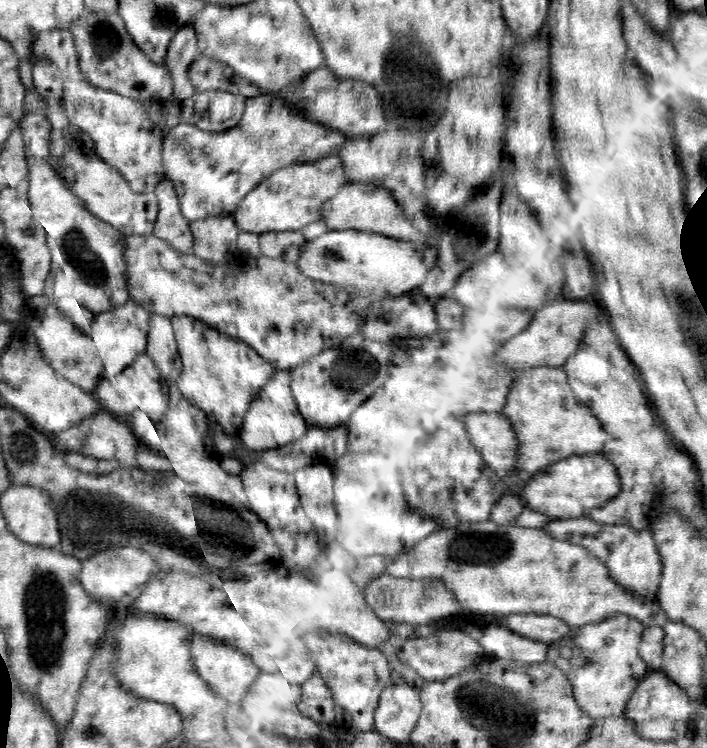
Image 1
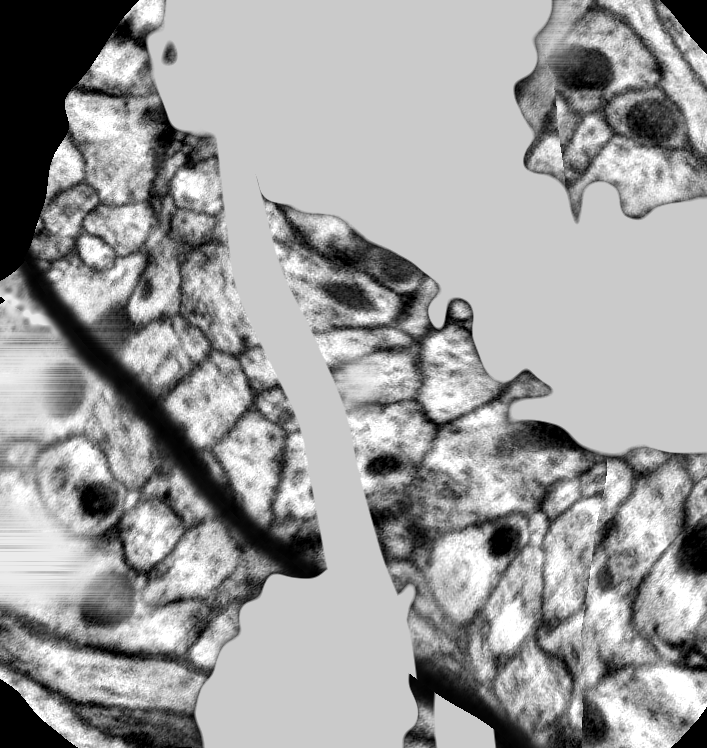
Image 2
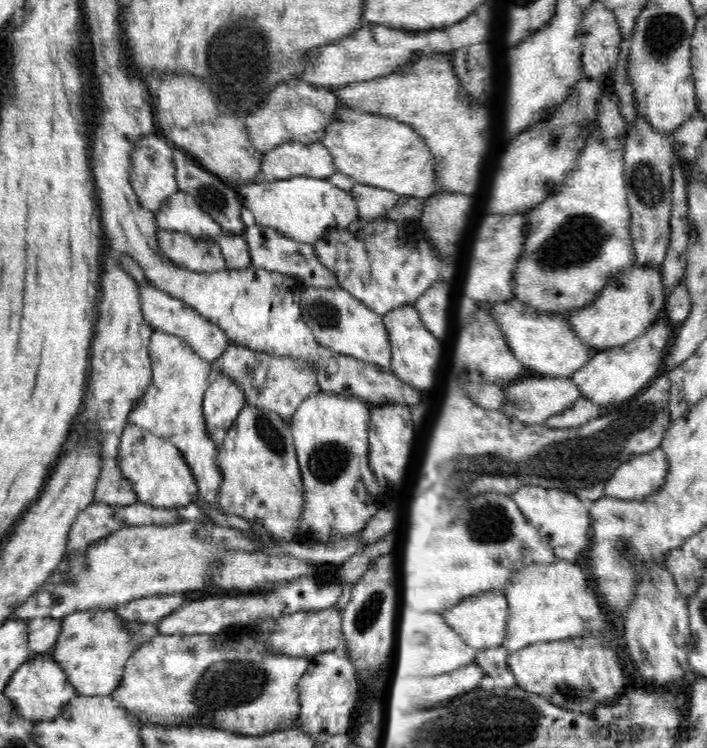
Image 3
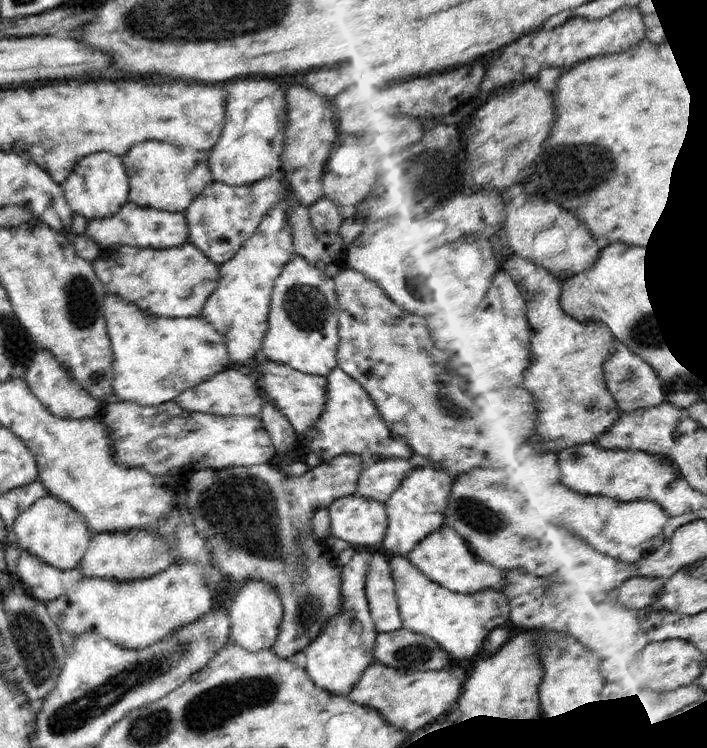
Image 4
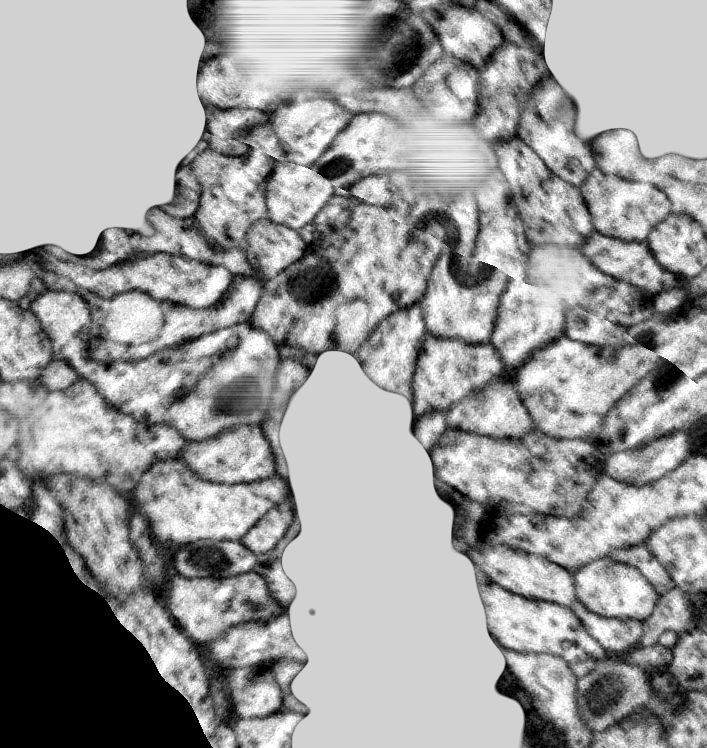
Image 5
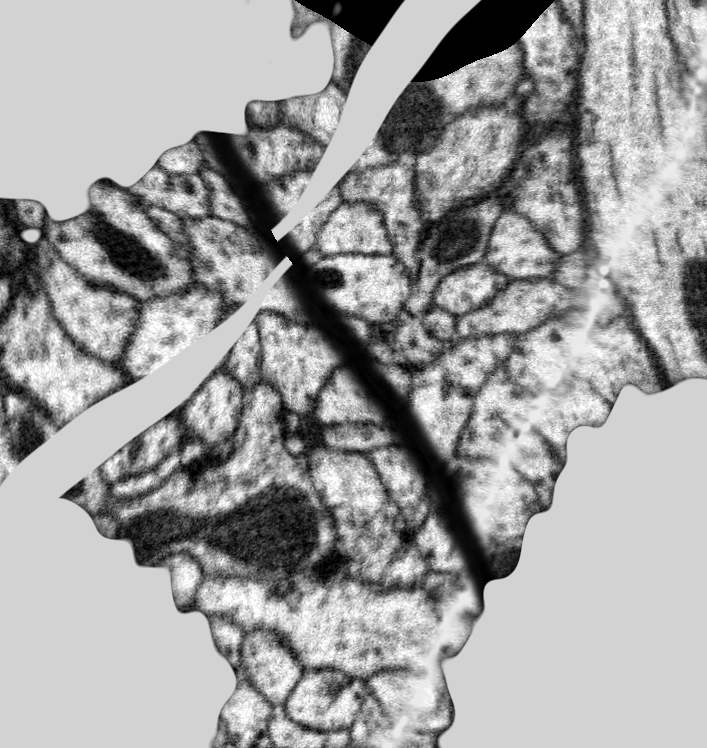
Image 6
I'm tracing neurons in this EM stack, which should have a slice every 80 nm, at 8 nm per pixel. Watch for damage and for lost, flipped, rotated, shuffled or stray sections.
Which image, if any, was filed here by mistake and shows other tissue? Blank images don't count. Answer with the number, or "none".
none

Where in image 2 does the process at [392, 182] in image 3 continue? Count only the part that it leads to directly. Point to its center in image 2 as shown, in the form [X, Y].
[577, 543]

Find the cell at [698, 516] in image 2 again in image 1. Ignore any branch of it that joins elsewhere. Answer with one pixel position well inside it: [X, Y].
[215, 112]

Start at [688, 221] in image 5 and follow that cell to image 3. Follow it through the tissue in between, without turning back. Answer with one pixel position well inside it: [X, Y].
[161, 477]

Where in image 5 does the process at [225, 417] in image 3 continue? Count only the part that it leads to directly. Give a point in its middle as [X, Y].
[632, 262]

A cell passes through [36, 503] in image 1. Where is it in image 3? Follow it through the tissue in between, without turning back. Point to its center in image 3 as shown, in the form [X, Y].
[642, 476]

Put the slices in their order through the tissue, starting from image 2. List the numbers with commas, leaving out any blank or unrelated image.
2, 5, 4, 6, 1, 3

